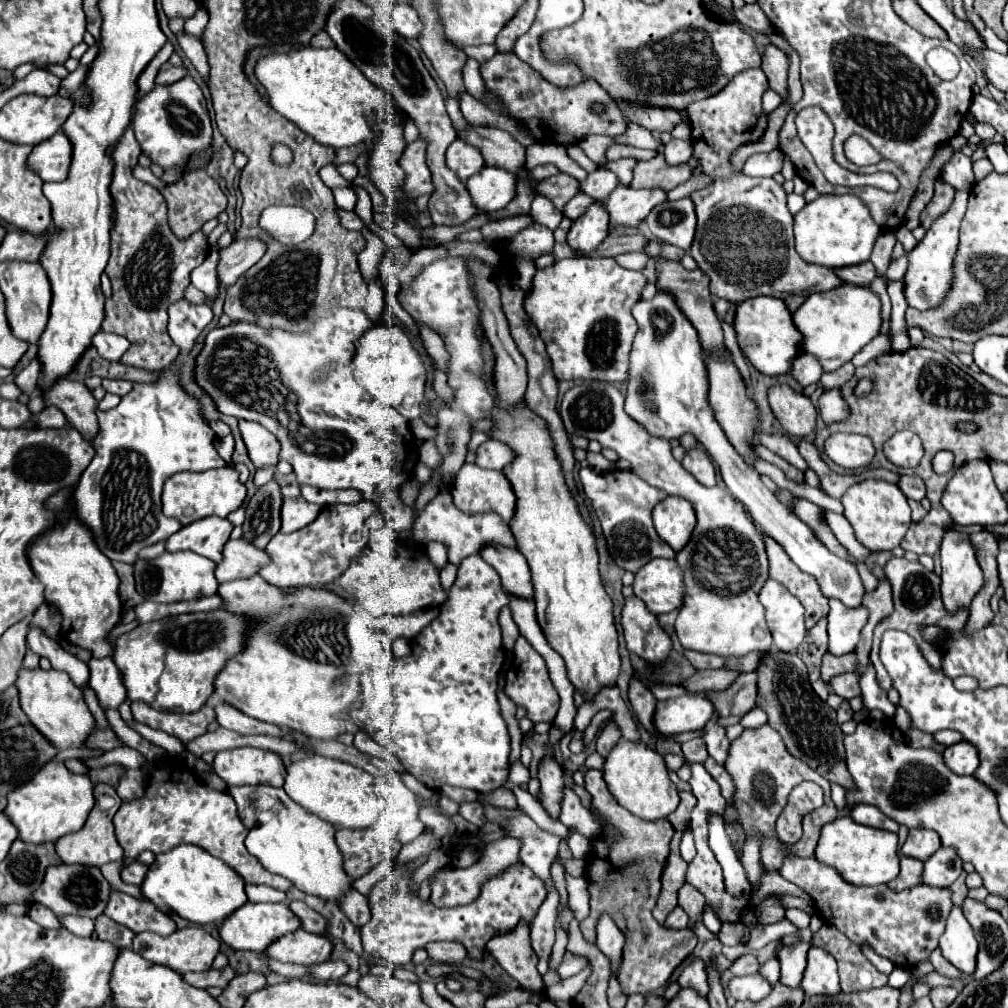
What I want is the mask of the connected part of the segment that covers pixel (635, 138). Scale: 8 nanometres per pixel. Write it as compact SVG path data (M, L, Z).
M628 124L628 130L616 138L620 144L630 144L630 146L636 146L636 148L652 148L656 150L660 146L658 140L654 140L654 136L642 128L642 126L636 126L636 124Z

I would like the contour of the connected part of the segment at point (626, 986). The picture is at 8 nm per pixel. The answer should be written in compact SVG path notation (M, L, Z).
M586 770L586 790L592 794L592 808L598 816L622 830L626 834L620 842L608 842L606 838L592 840L588 862L588 882L590 882L590 916L580 922L580 930L588 942L596 938L596 922L602 914L610 914L616 926L624 932L624 962L622 976L618 976L620 986L626 994L650 994L664 986L674 972L674 968L694 950L696 934L688 928L668 930L652 918L652 908L660 894L660 876L664 870L664 860L670 852L670 840L674 828L668 820L640 820L632 816L626 808L616 804L616 798L608 792L602 770Z

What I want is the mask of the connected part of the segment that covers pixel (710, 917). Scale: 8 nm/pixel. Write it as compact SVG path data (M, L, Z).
M706 904L706 908L704 908L704 912L702 912L702 922L704 922L704 926L710 930L710 932L714 932L714 934L718 934L720 932L720 922L716 920L716 914L708 908L708 904Z

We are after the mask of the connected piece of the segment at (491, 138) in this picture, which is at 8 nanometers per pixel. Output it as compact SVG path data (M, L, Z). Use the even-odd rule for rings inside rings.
M466 126L464 130L458 130L456 134L458 134L458 138L476 146L482 152L486 164L490 164L490 166L506 168L512 174L516 174L518 168L524 166L526 148L500 128Z

